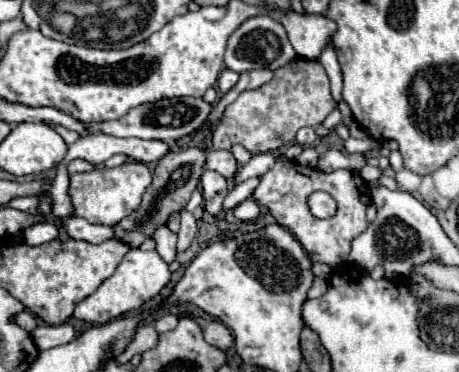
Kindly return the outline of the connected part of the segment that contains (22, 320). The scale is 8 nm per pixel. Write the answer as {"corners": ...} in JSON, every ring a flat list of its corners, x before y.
{"corners":[[21,311,21,313,17,313,17,325,31,333,37,327,37,321,35,321,35,317,29,311]]}

